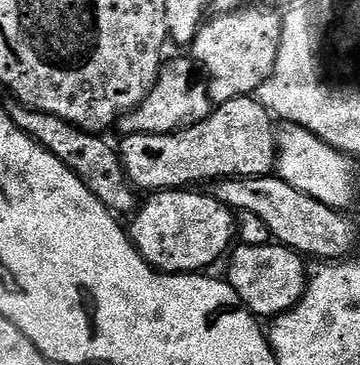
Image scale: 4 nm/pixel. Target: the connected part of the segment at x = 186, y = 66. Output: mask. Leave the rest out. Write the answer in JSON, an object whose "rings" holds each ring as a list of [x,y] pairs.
{"rings":[[[191,57],[169,58],[160,69],[154,89],[129,115],[120,118],[118,131],[125,135],[161,135],[181,131],[183,127],[198,125],[213,109],[208,76],[199,63]]]}

